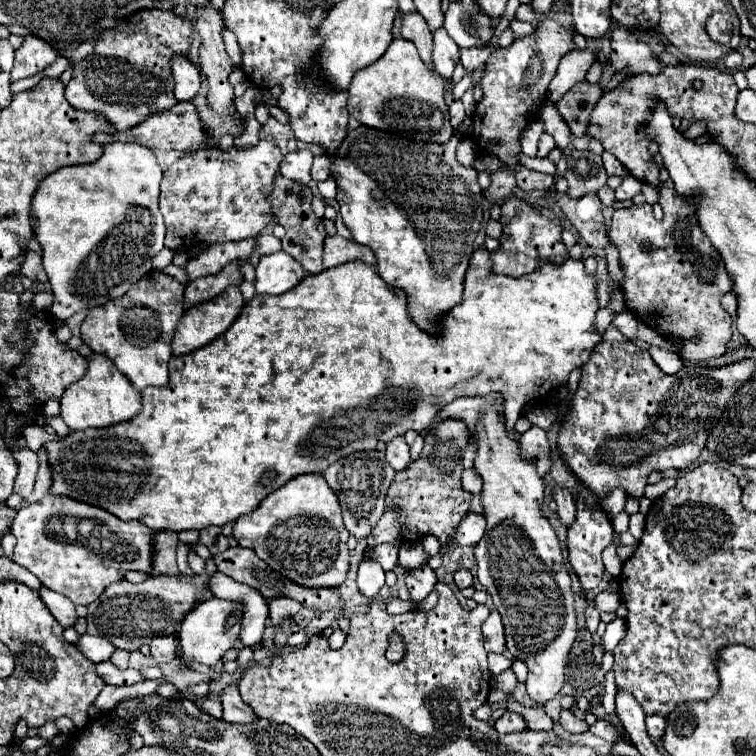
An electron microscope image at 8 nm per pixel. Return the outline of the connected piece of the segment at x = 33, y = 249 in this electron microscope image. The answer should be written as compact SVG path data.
M35 242L29 244L27 252L25 252L25 262L21 266L21 274L25 274L27 278L31 280L39 280L39 282L47 282L47 272L43 270L43 264L41 264L41 252L37 248Z

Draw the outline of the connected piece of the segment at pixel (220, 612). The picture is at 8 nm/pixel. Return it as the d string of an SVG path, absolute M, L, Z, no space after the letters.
M209 598L199 602L183 620L181 624L181 646L185 662L197 660L205 666L213 666L221 660L221 656L233 646L241 630L241 604L233 600Z

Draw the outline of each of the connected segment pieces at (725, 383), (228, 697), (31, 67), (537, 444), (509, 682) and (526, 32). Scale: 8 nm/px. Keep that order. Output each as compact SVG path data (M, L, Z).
M599 342L589 362L583 366L579 386L557 436L557 452L571 474L601 502L611 490L623 488L629 498L641 498L647 486L647 476L657 470L689 468L705 448L705 438L717 424L717 416L725 412L725 404L745 380L755 378L755 360L745 358L727 366L685 366L677 374L665 374L637 344Z
M229 686L221 694L221 704L223 704L223 720L229 724L245 726L257 720L257 716L253 716L253 712L249 712L249 706L241 700L239 690L235 686Z
M27 36L23 46L15 50L15 66L11 70L11 82L29 78L45 70L57 60L57 52L37 36Z
M531 426L525 434L521 434L519 454L521 458L527 458L535 464L539 476L545 476L545 472L551 468L551 448L545 430L539 426Z
M513 670L501 672L499 676L495 676L495 680L497 680L497 688L499 690L503 690L505 694L513 694L513 690L517 686L517 676L513 674Z
M513 20L513 22L509 24L509 28L513 30L515 38L531 36L531 34L533 34L533 30L535 30L535 26L533 26L533 24L529 24L529 22L517 22L517 20Z

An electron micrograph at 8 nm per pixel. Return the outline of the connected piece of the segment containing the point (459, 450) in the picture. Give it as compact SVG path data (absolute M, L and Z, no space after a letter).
M441 420L441 424L437 424L437 434L435 428L433 432L429 432L429 436L425 436L425 446L421 456L409 464L405 470L395 472L393 484L389 486L387 492L387 508L389 506L399 506L401 514L403 514L403 526L413 534L417 534L417 538L425 536L425 534L435 534L439 538L441 544L445 544L449 540L449 536L453 534L457 522L461 520L461 516L467 512L469 504L471 504L471 492L463 490L461 484L461 474L463 474L463 450L469 444L469 428L465 422L461 420Z

